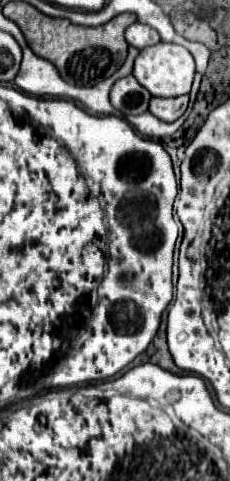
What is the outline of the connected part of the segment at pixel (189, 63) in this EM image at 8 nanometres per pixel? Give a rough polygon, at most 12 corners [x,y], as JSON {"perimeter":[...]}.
{"perimeter":[[165,41],[141,49],[133,77],[155,97],[189,93],[195,61]]}

